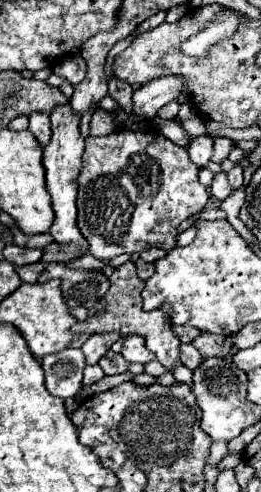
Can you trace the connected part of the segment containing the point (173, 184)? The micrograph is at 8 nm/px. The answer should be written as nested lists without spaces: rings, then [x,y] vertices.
[[[116,130],[104,138],[86,138],[86,150],[82,154],[78,184],[78,228],[82,236],[90,244],[90,254],[106,260],[120,254],[144,252],[152,246],[160,246],[162,250],[172,250],[176,246],[178,226],[188,220],[192,214],[202,212],[208,200],[206,188],[198,180],[198,166],[192,164],[188,152],[166,140],[156,130],[132,132],[132,130]]]

